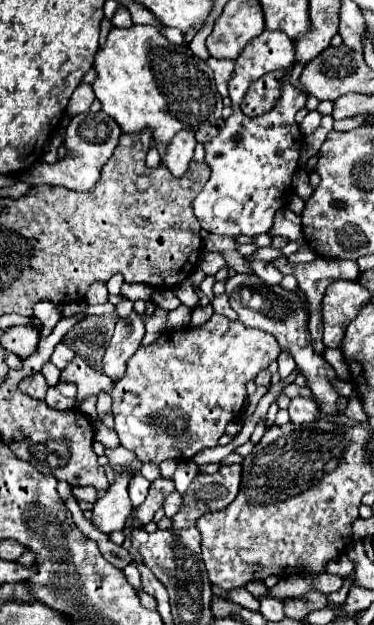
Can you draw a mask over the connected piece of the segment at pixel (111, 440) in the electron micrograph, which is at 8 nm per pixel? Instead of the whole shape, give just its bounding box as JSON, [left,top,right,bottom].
[93,421,119,447]

